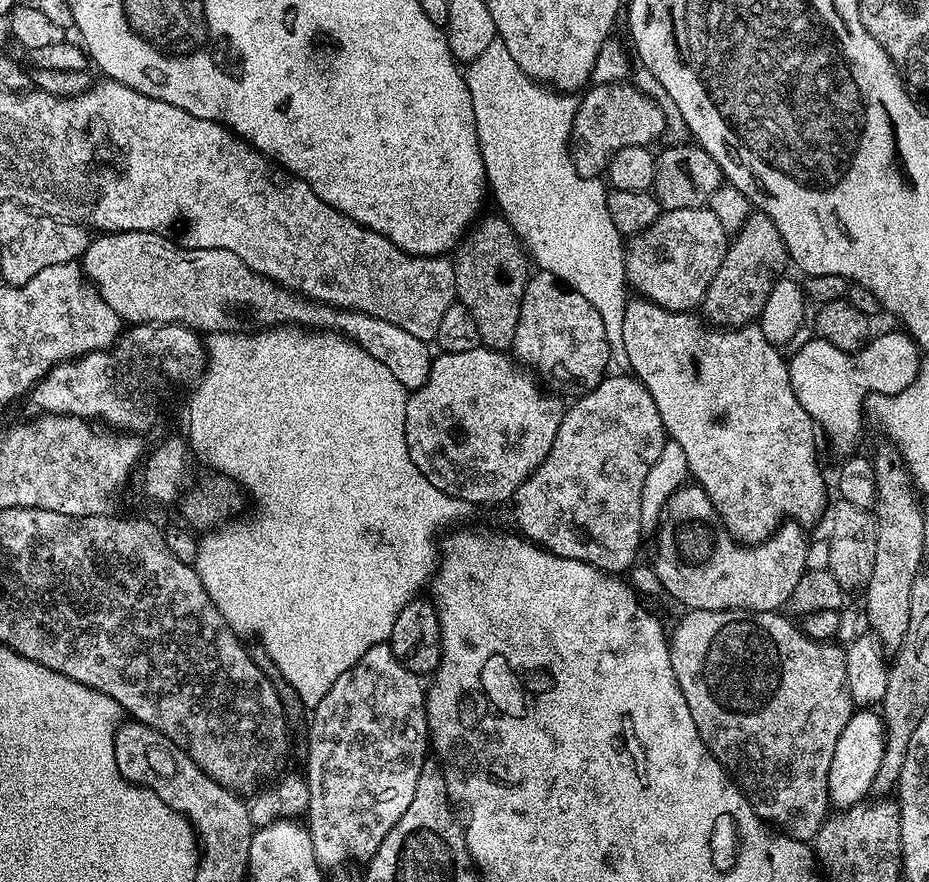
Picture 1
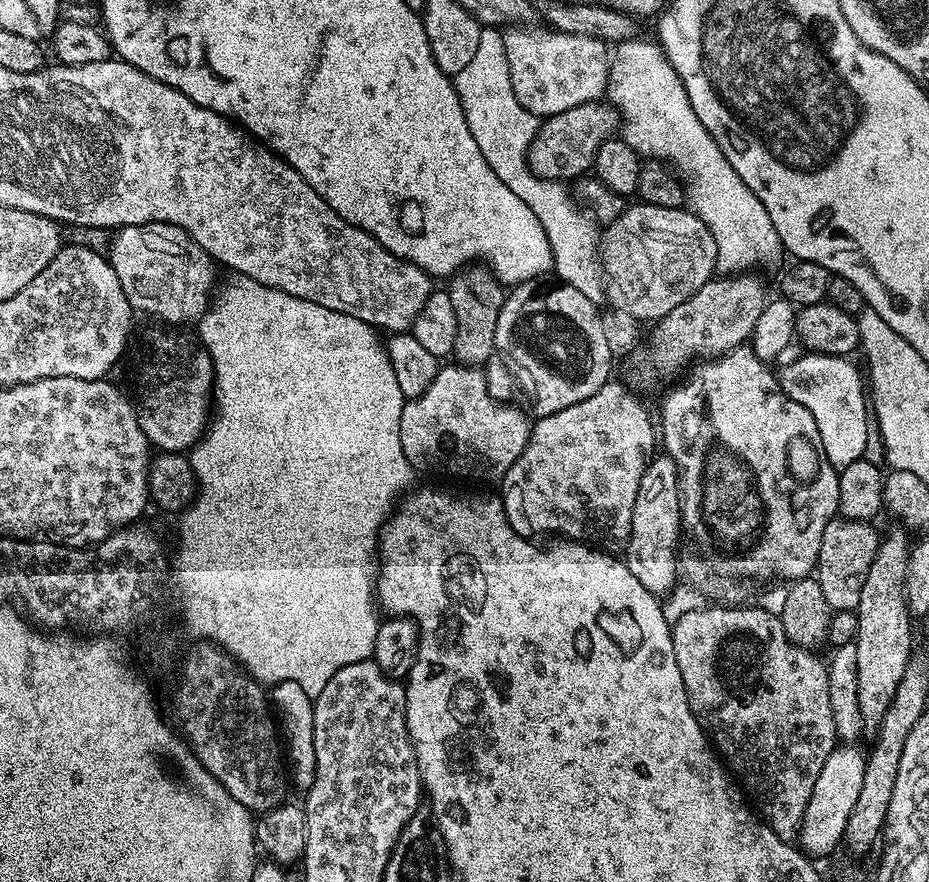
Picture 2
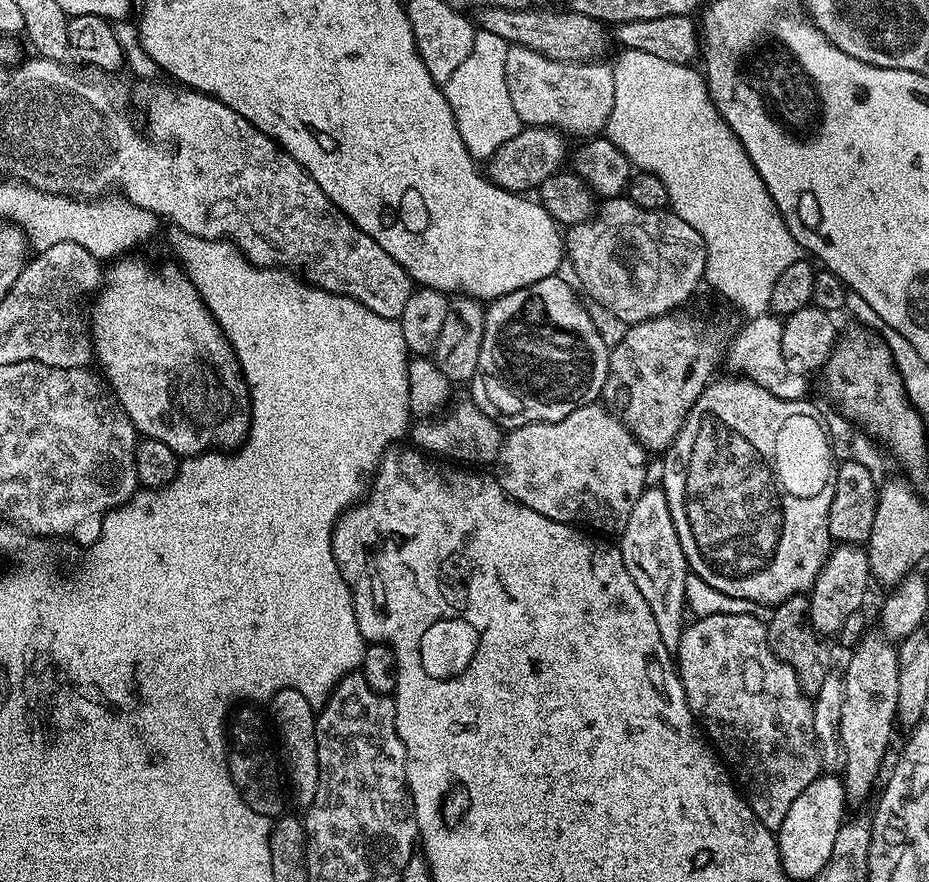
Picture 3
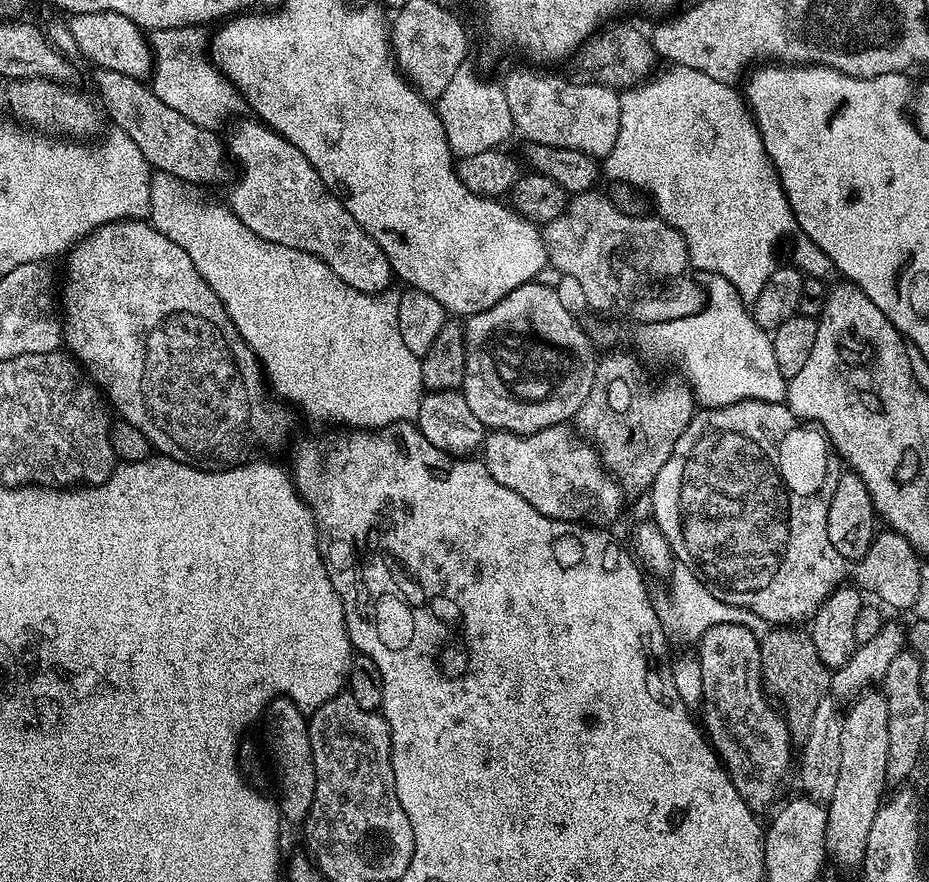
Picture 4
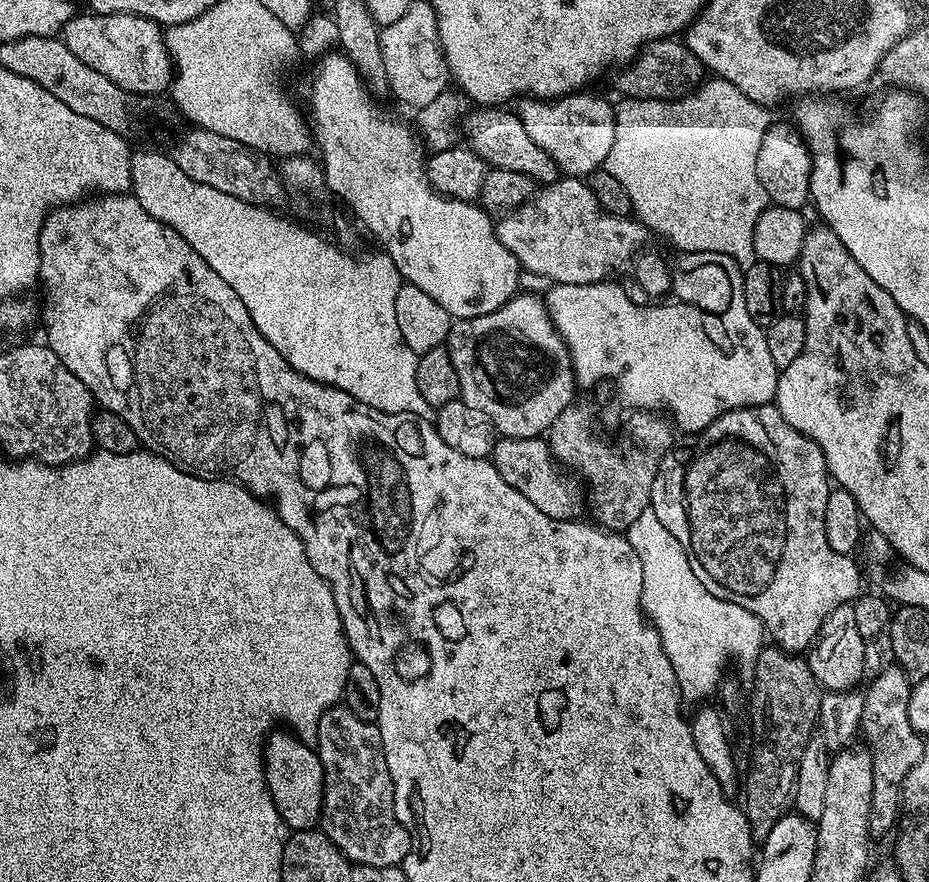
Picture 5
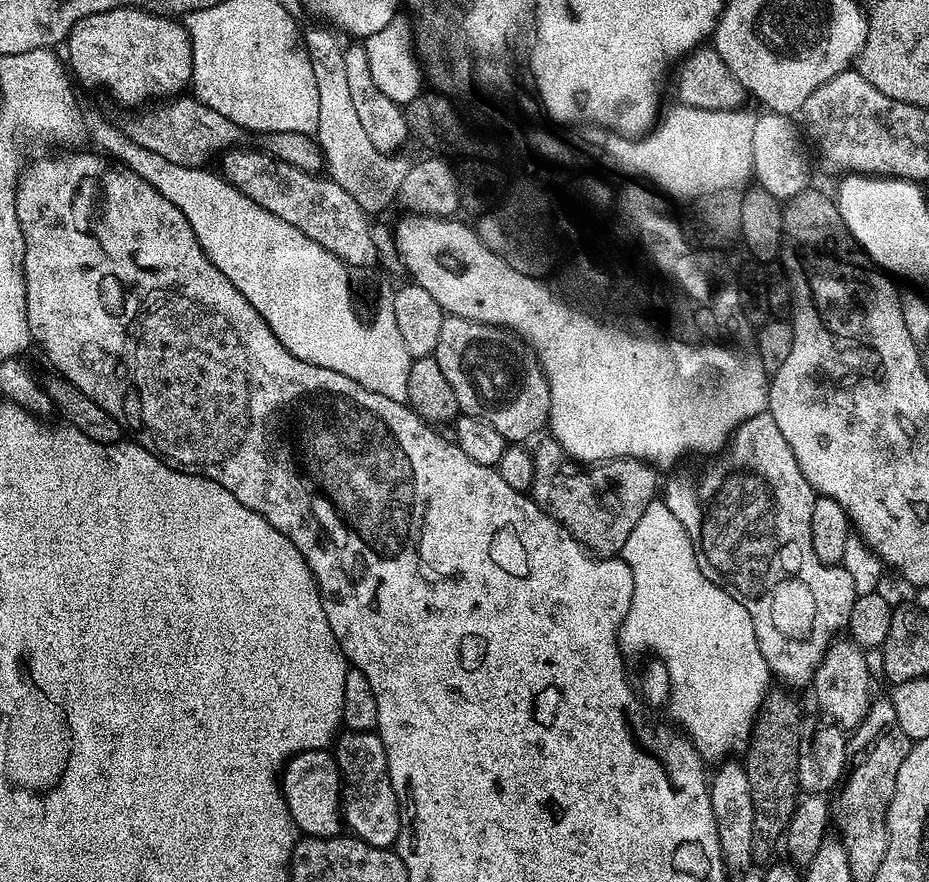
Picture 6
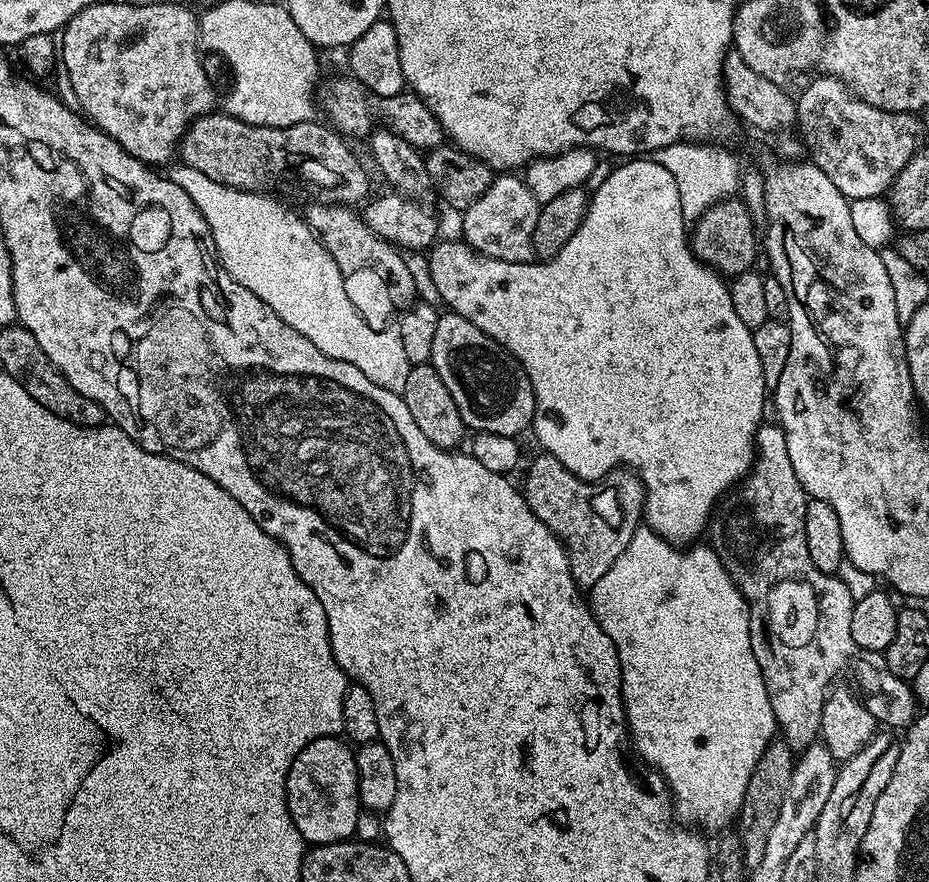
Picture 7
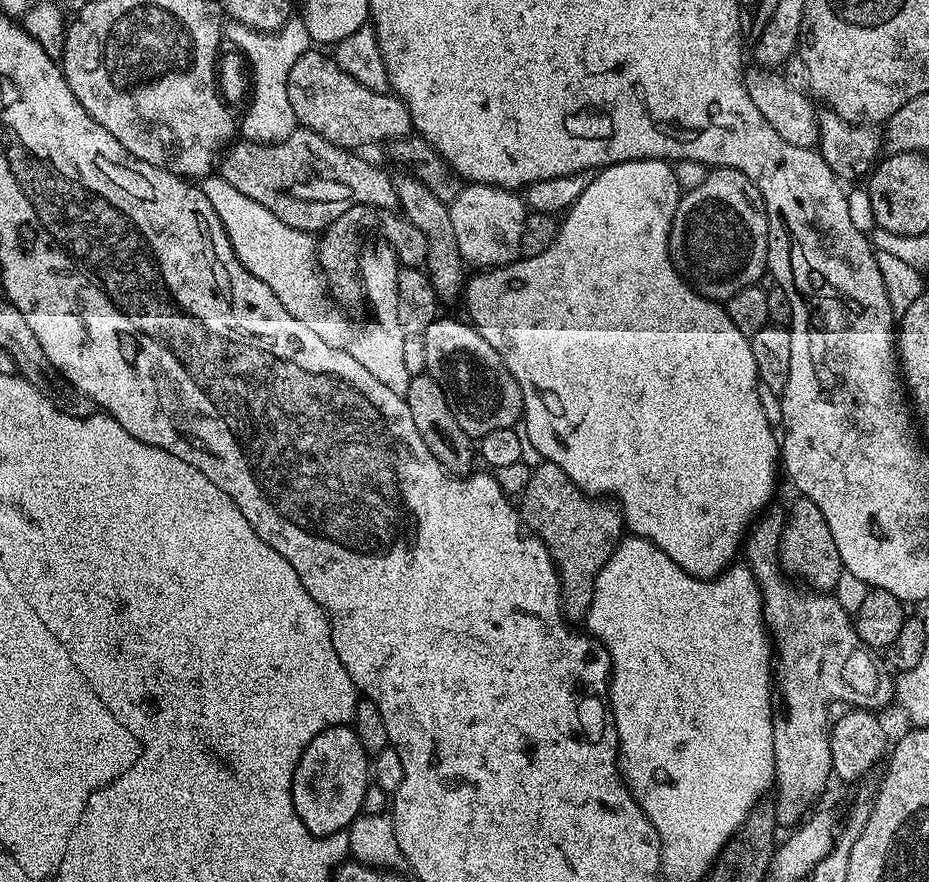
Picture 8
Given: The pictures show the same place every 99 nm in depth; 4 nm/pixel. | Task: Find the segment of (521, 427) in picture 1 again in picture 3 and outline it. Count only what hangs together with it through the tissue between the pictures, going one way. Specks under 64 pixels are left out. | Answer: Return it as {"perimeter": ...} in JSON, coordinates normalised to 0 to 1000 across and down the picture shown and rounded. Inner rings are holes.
{"perimeter":[[[499,451],[496,458],[488,457],[477,469],[468,474],[456,474],[445,480],[441,485],[441,499],[451,511],[465,519],[479,517],[479,523],[490,524],[495,528],[529,527],[538,512],[540,498],[539,482],[529,476],[507,452]]]}

